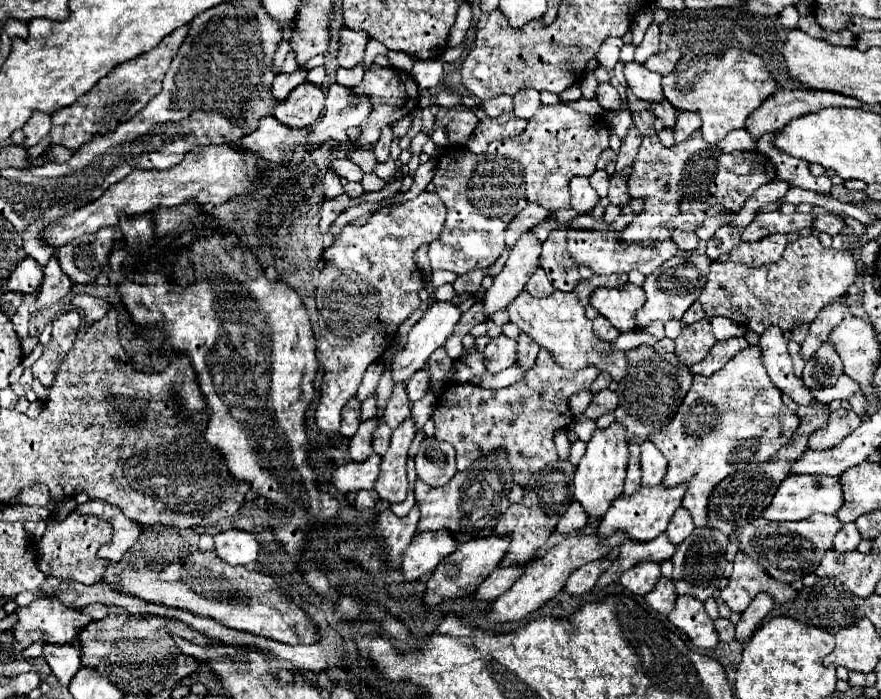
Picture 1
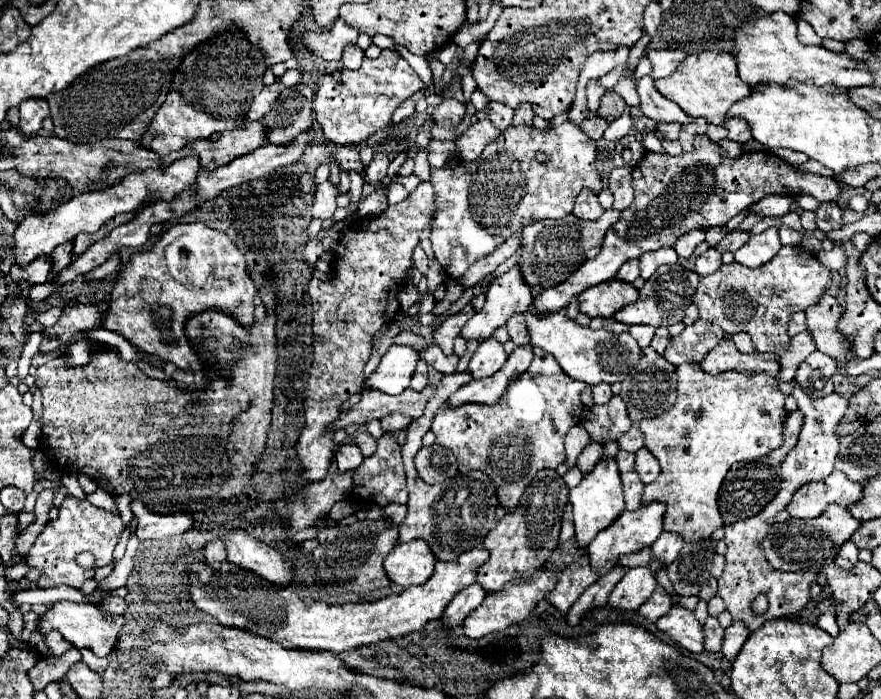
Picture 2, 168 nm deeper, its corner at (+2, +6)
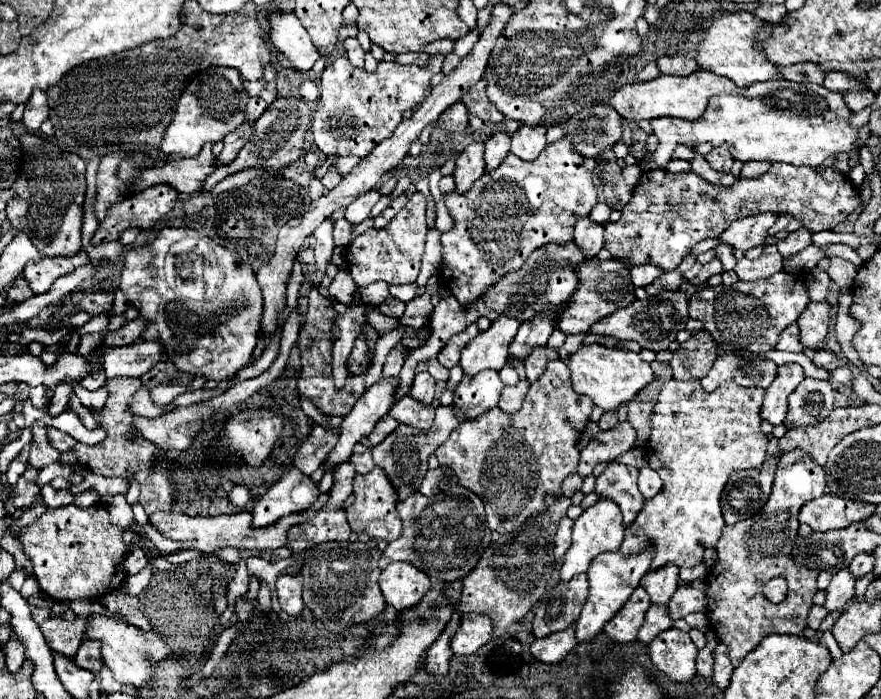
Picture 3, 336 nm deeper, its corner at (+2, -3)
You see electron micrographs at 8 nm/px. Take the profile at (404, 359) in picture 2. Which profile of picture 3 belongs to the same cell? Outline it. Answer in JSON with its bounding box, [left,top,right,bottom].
[323,379,397,471]

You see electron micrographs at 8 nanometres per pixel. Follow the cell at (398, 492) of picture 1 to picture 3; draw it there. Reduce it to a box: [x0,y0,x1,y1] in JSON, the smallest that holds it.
[345,467,401,541]

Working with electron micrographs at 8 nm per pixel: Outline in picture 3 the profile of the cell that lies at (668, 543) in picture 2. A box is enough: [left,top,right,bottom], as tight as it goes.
[641,565,679,605]

